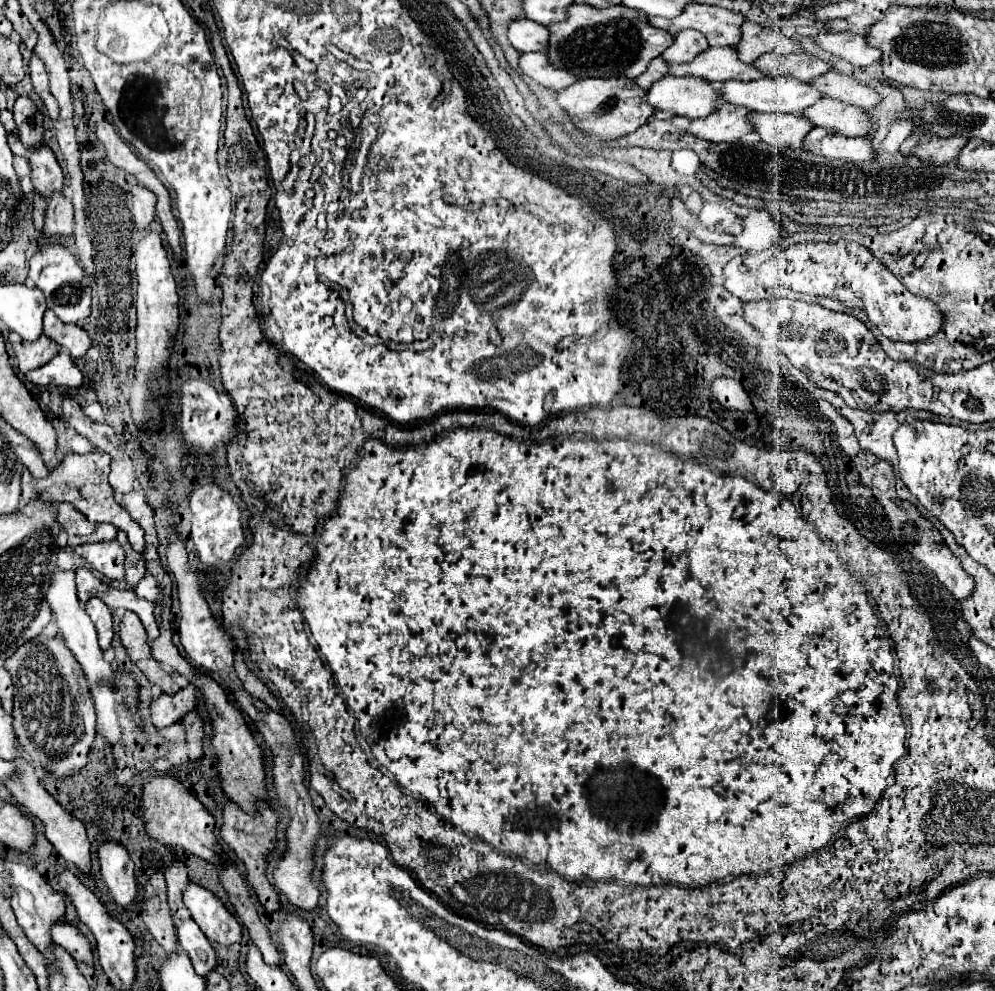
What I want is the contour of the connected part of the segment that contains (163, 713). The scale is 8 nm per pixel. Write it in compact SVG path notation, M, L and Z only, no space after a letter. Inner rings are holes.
M188 685L178 695L160 695L150 703L150 719L156 729L164 729L180 721L188 711L196 707L196 689Z

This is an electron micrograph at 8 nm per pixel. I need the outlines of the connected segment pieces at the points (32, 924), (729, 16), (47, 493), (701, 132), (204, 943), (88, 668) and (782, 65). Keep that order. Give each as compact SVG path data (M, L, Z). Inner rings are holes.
M4 861L4 869L8 873L8 879L10 879L10 887L14 889L14 897L12 897L12 909L14 909L14 915L20 923L20 927L24 929L26 937L36 945L36 949L46 957L50 959L52 953L50 953L50 925L56 921L56 919L62 919L64 917L64 897L54 891L46 879L32 867L24 865L24 863L18 863L18 861Z
M688 3L686 9L670 21L668 31L674 35L682 29L696 29L700 31L708 43L714 47L732 47L738 43L740 37L740 25L744 23L744 17L740 13L732 13L722 7L712 5L698 5Z
M66 453L60 467L54 469L48 477L40 479L38 483L28 483L26 485L26 495L28 497L36 497L32 493L38 493L38 497L42 497L48 503L56 503L56 501L64 501L74 505L74 509L78 509L80 513L84 513L92 523L110 523L116 529L122 529L128 535L130 545L136 551L144 549L144 531L142 527L122 509L116 505L114 501L114 491L108 485L108 473L110 473L110 457L106 453Z
M720 101L714 113L710 113L708 117L690 121L688 133L710 143L734 143L742 135L752 131L746 121L748 115L750 115L748 109Z
M174 919L176 925L176 937L180 947L190 955L194 971L198 975L206 975L216 967L216 955L206 939L206 935L200 931L200 927L194 921L186 919Z
M58 569L58 571L52 573L46 599L48 599L48 605L50 605L50 609L52 609L52 617L54 617L56 625L58 625L58 631L60 631L60 635L64 637L66 647L74 653L76 661L80 663L84 675L86 675L92 683L96 683L96 681L110 681L112 685L116 685L118 691L122 693L122 697L124 697L124 703L136 713L136 701L138 701L136 681L134 681L132 675L128 675L128 673L114 671L114 669L110 667L110 663L104 659L104 653L102 653L102 649L100 649L100 645L98 645L98 639L96 639L96 629L94 629L90 617L86 615L84 605L82 605L82 603L78 601L78 597L76 597L76 585L74 585L74 571L72 571L72 569L70 569L70 571Z
M766 53L752 63L764 77L794 77L798 81L812 81L818 75L830 71L830 65L806 55L806 53L790 53L786 57L776 53Z

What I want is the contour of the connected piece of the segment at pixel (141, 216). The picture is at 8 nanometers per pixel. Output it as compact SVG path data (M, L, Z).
M134 185L130 187L130 195L132 195L132 207L136 207L136 213L132 213L134 223L138 225L138 229L148 229L148 225L152 223L156 215L154 213L154 205L156 205L154 193L148 191L146 187Z

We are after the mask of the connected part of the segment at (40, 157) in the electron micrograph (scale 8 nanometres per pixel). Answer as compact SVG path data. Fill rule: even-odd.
M42 145L34 149L30 155L30 167L32 167L32 185L36 193L48 199L52 193L62 191L64 175L50 147Z

